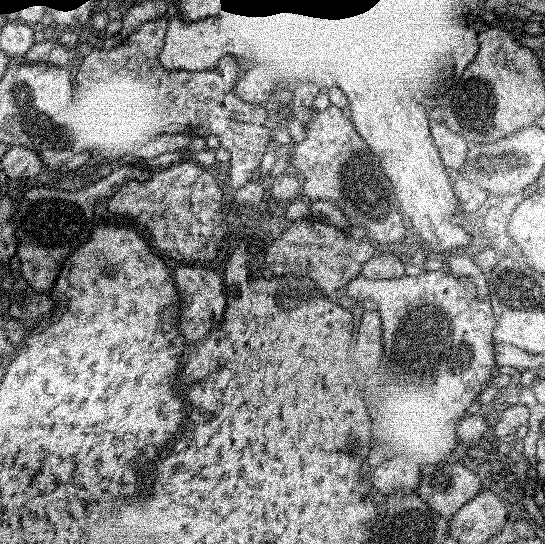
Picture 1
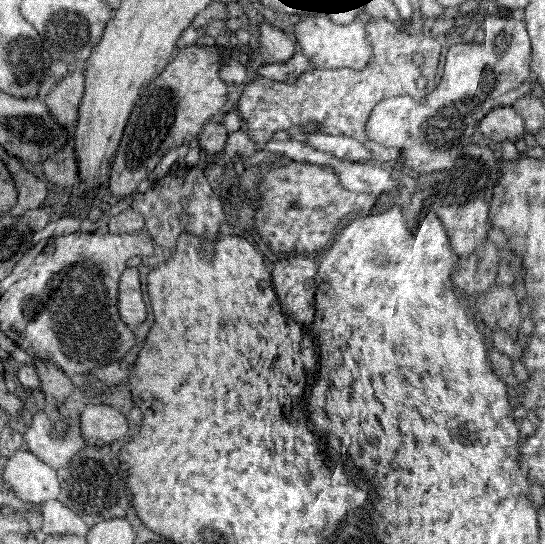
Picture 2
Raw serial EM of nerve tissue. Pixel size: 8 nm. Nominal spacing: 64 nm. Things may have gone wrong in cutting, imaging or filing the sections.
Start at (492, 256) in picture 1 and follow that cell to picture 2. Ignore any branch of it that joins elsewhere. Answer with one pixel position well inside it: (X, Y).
(39, 217)

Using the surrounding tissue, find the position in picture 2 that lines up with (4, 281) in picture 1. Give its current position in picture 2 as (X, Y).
(498, 244)

